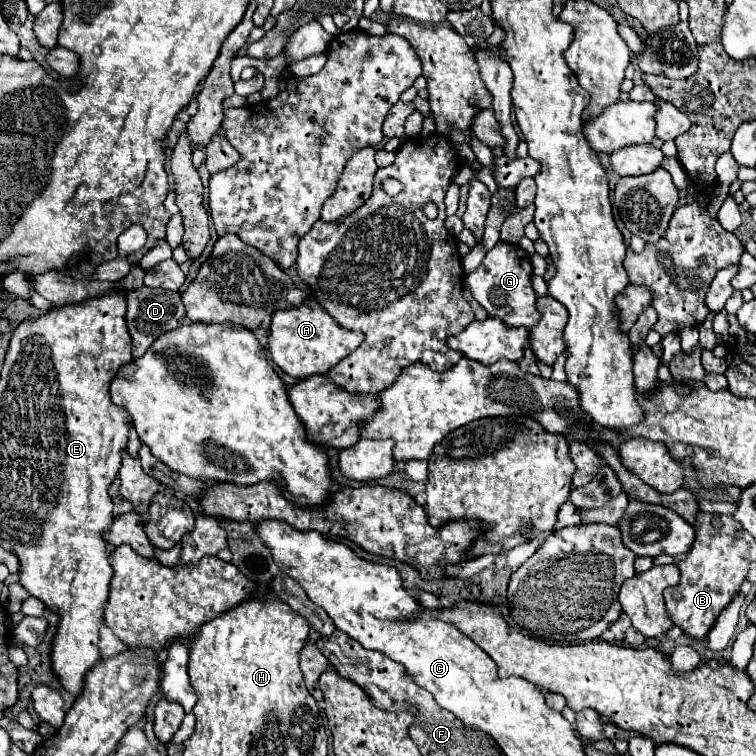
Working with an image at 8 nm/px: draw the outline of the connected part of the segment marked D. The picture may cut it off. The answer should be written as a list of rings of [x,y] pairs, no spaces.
[[[138,287],[134,291],[128,291],[126,295],[128,301],[128,313],[126,313],[126,321],[128,321],[128,331],[132,335],[132,357],[140,357],[146,353],[146,349],[152,345],[152,341],[156,337],[160,337],[162,333],[180,327],[186,321],[186,311],[184,305],[180,301],[180,291],[172,293],[168,289],[150,289],[150,287]]]

